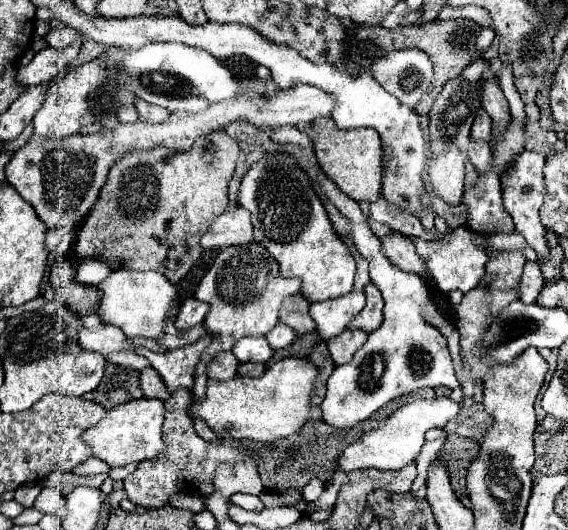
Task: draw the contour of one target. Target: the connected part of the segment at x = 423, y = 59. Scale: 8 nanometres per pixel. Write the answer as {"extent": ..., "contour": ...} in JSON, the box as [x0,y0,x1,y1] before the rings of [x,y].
{"extent":[373,50,433,108],"contour":[[[393,50],[373,64],[373,78],[401,104],[415,108],[431,86],[433,64],[421,50]]]}

